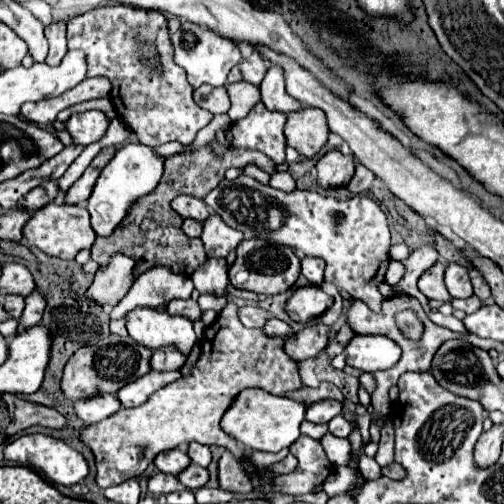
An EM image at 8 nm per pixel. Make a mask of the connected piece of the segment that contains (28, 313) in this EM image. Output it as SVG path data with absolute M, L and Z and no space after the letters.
M35 288L29 296L25 296L25 310L19 320L21 330L29 328L31 324L37 324L43 316L43 310L45 310L45 296Z

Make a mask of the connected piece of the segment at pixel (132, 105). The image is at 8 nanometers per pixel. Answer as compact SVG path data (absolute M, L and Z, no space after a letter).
M129 6L91 10L67 22L67 40L69 40L69 50L83 50L87 54L87 64L89 64L87 76L107 76L111 80L109 100L113 102L119 118L137 136L141 144L145 146L159 146L165 142L191 144L197 132L213 120L211 112L205 112L193 102L193 88L187 82L185 70L173 62L173 48L169 40L167 20L161 12L129 8Z

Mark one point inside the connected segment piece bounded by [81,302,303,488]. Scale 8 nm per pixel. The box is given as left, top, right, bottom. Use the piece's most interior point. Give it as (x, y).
(232, 358)

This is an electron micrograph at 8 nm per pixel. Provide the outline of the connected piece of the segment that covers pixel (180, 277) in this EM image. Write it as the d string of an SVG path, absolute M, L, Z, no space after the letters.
M153 266L139 274L131 292L111 310L111 318L123 318L129 310L137 306L157 308L169 304L173 298L191 298L193 282L185 274L175 274L167 266Z

